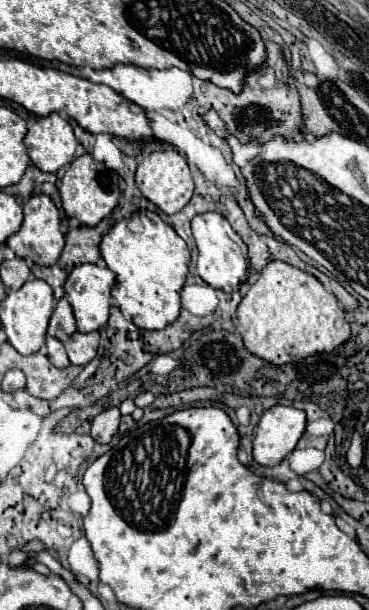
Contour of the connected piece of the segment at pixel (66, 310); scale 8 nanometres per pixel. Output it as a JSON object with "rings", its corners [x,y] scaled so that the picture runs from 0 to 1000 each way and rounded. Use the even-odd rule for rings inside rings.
{"rings":[[[163,489],[152,505],[146,505],[146,515],[136,521],[130,551],[146,551],[163,561],[179,561],[201,544],[206,544],[206,528],[195,518],[195,505],[190,505],[179,489]]]}

